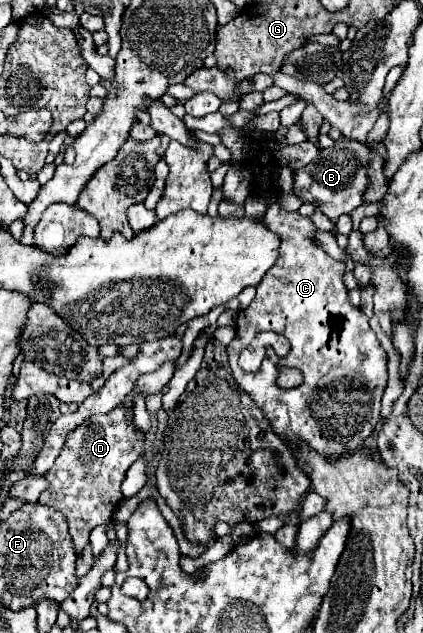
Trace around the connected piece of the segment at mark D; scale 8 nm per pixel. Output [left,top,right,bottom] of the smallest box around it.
[40,406,144,556]

